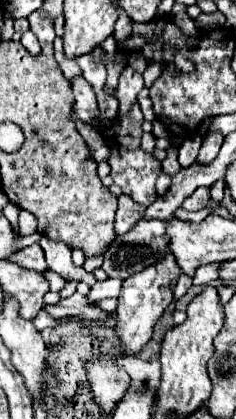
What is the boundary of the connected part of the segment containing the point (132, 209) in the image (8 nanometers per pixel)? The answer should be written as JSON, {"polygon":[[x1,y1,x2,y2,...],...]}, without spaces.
{"polygon":[[121,194,119,196,119,208,115,214,115,234,117,236,125,234,137,220,143,218,143,212,145,212,145,206,139,206,129,196]]}

